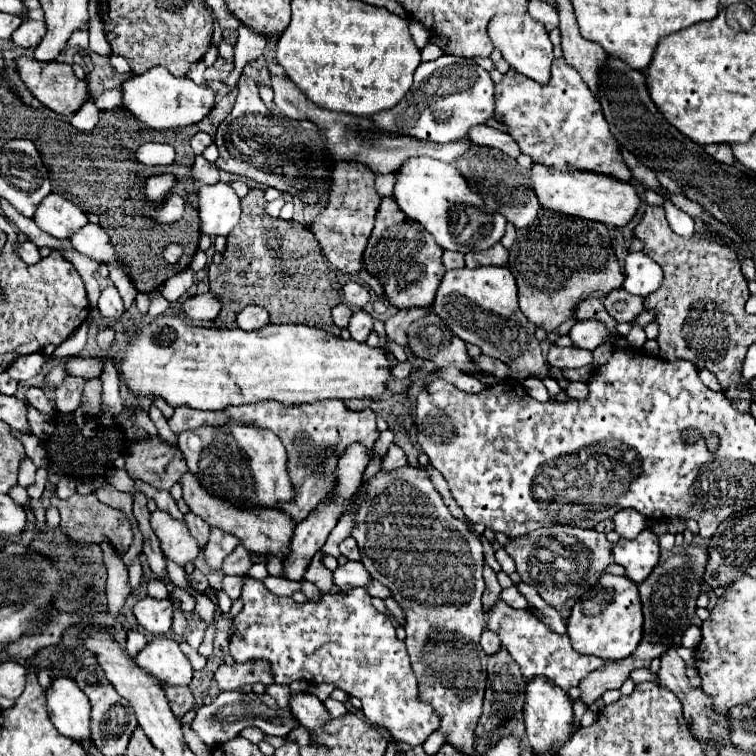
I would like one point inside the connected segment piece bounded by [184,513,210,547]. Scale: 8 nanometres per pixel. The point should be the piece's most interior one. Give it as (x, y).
(198, 527)

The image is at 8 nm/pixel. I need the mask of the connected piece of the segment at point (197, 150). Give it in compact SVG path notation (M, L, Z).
M198 132L190 141L195 155L201 155L204 150L213 143L213 139L205 132Z

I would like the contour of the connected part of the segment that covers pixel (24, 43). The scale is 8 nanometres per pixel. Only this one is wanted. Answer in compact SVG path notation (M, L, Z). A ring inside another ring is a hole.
M24 21L16 31L12 41L18 47L36 47L40 43L40 39L46 35L46 25L44 21Z

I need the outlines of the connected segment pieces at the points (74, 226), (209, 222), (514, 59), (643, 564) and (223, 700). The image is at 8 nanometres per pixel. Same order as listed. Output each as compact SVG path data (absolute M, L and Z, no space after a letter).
M50 193L42 201L42 205L38 205L34 221L44 233L56 239L68 239L68 235L88 223L88 217L72 201L64 199L62 195Z
M218 181L216 185L206 185L198 189L198 211L202 219L202 233L218 237L218 235L228 235L238 223L240 223L240 199L230 187L230 183Z
M496 13L490 23L488 23L488 37L492 39L494 47L502 53L502 57L508 61L512 69L518 73L538 81L538 83L548 83L550 81L550 65L554 61L552 55L552 43L548 39L548 31L542 29L542 23L534 21L528 13Z
M644 529L636 539L620 539L612 547L612 557L614 563L626 569L626 577L636 585L640 585L658 565L660 559L658 537L652 531Z
M222 691L214 701L198 709L196 719L192 721L194 733L206 745L218 745L222 741L230 741L240 735L242 729L256 727L266 735L286 737L292 731L292 713L282 709L270 695L256 695L256 693L242 693L242 691Z

